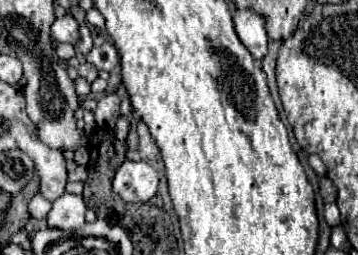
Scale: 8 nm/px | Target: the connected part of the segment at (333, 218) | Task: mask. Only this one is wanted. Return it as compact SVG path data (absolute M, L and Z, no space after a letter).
M326 203L326 205L324 205L324 219L326 219L326 223L328 223L330 227L340 225L340 213L338 213L336 203Z

